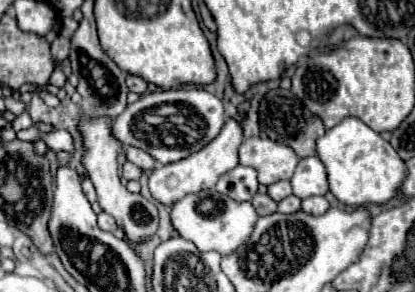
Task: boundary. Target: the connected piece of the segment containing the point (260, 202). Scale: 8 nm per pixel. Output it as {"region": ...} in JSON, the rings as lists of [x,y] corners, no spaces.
{"region":[[[255,193],[251,203],[253,203],[253,207],[257,209],[259,215],[271,215],[271,213],[277,211],[277,203],[269,195],[263,195],[263,193]]]}

